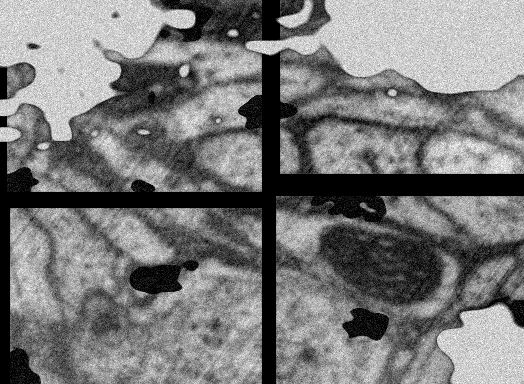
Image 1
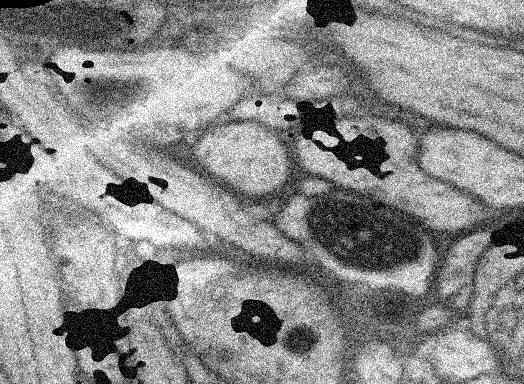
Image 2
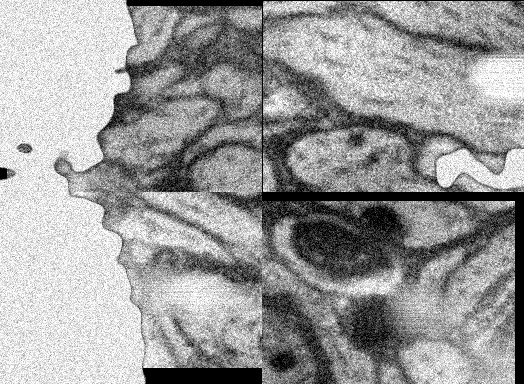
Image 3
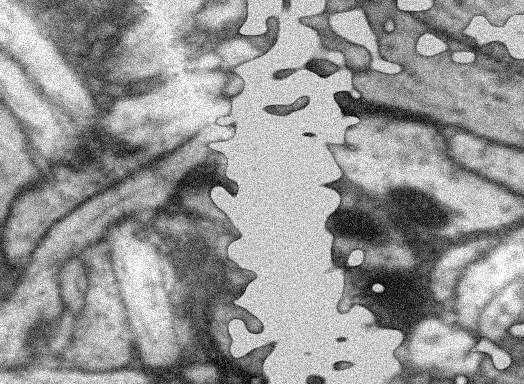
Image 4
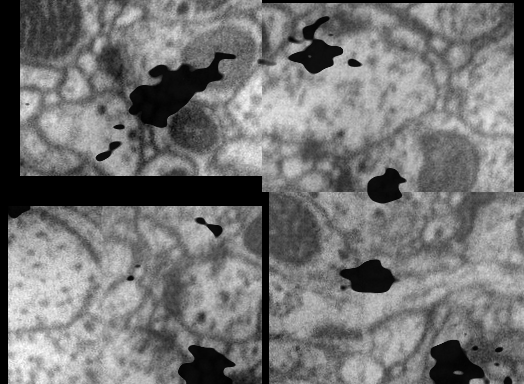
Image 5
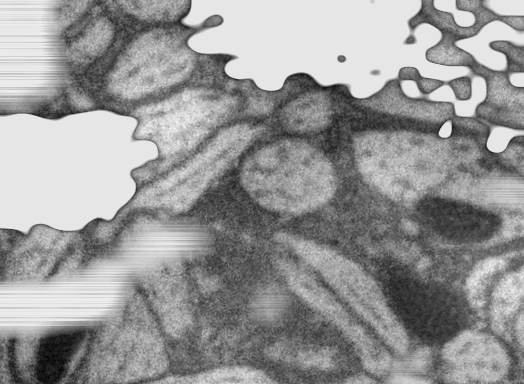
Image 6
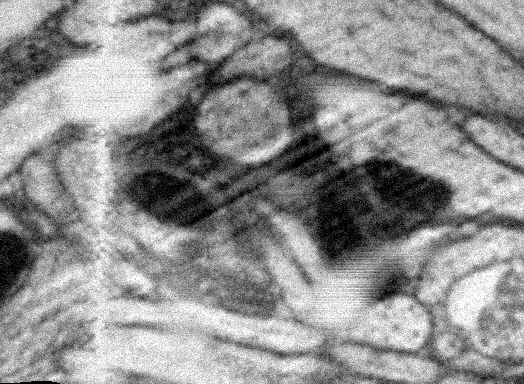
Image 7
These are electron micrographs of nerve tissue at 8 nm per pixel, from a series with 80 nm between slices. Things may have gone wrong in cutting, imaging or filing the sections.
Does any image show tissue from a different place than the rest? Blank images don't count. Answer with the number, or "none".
5

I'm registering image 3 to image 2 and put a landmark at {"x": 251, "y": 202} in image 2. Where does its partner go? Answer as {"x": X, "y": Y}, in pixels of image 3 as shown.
{"x": 241, "y": 202}

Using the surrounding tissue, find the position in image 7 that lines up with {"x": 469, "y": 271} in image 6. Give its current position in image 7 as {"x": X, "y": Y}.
{"x": 409, "y": 238}

